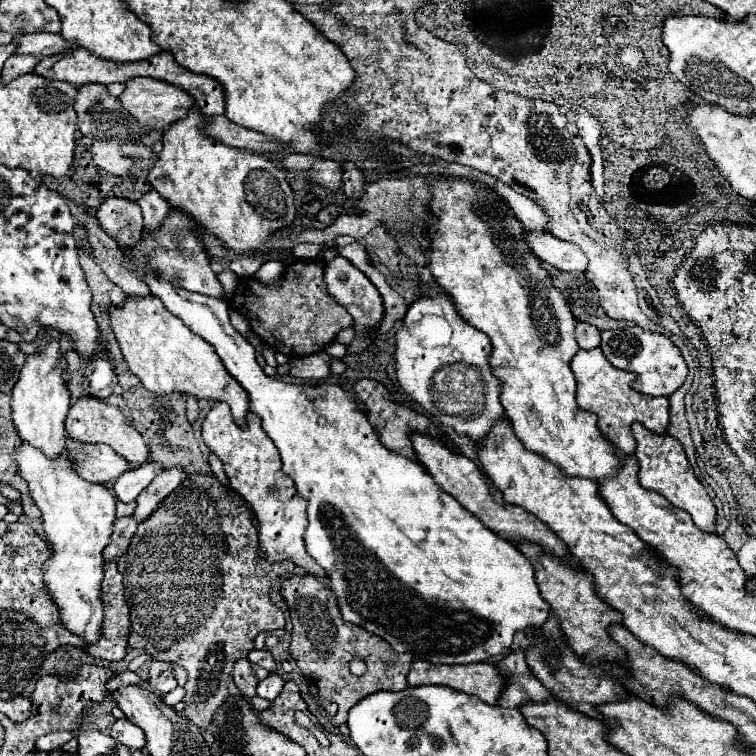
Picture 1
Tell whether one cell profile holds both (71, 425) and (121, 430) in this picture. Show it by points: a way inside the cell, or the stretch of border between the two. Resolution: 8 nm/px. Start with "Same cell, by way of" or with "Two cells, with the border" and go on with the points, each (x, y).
Same cell, by way of (81, 436)

